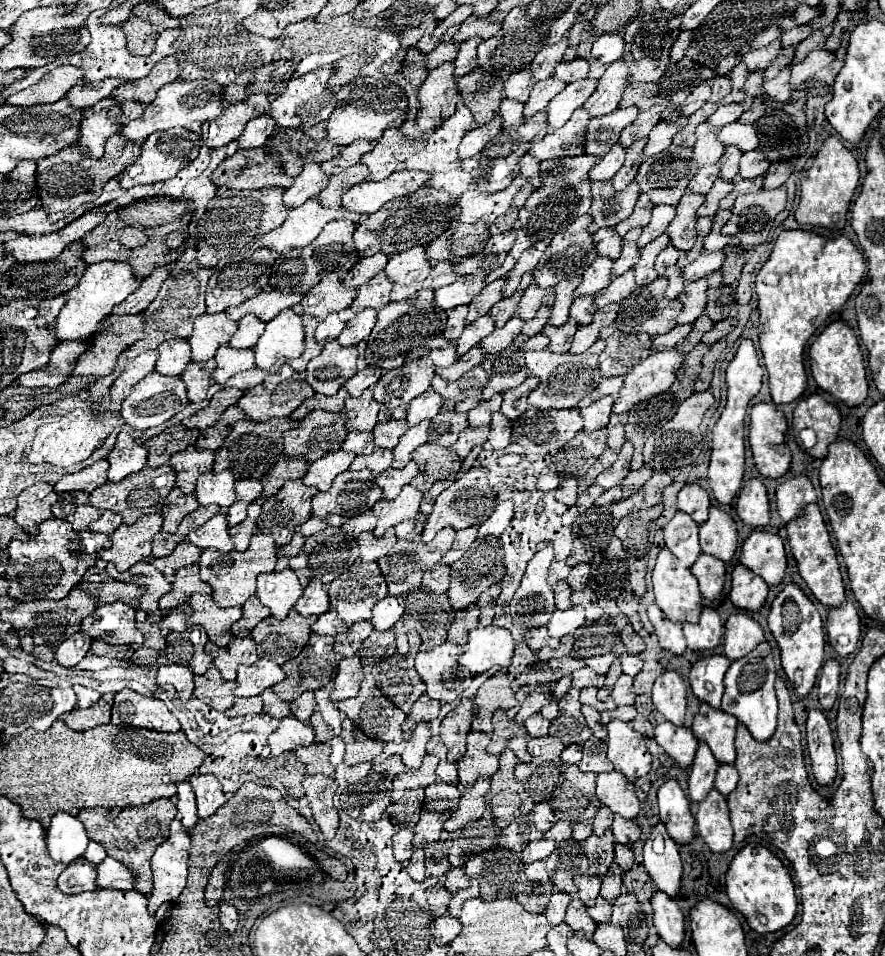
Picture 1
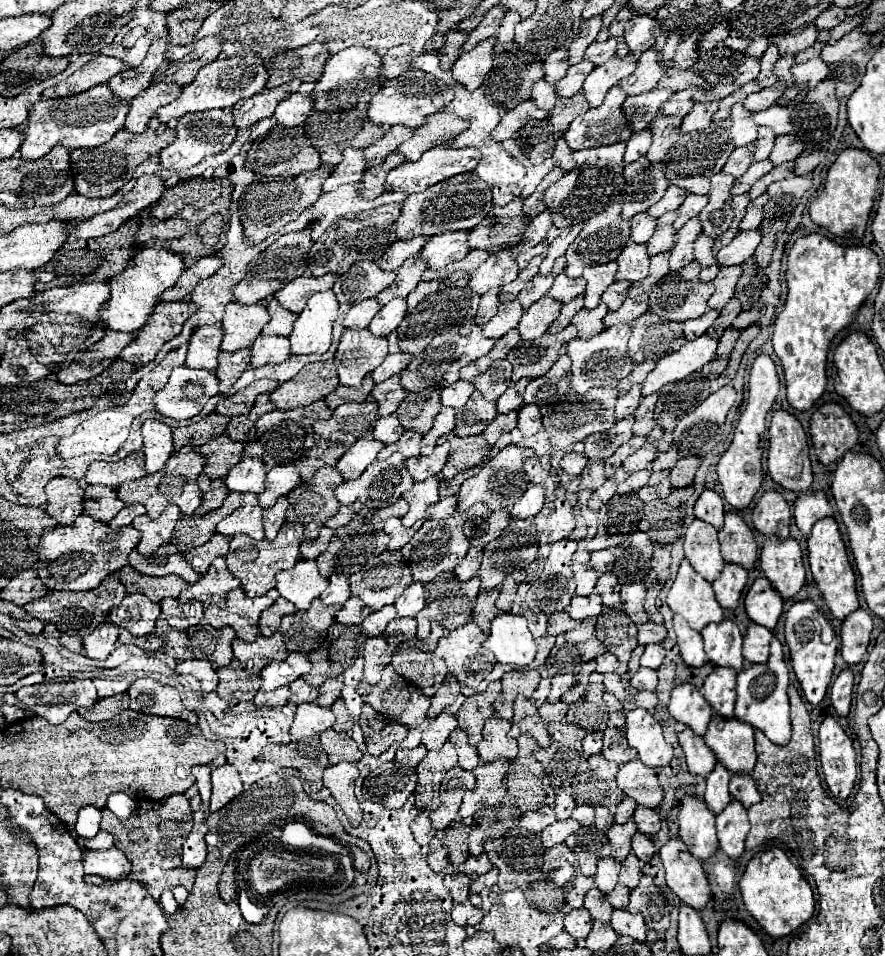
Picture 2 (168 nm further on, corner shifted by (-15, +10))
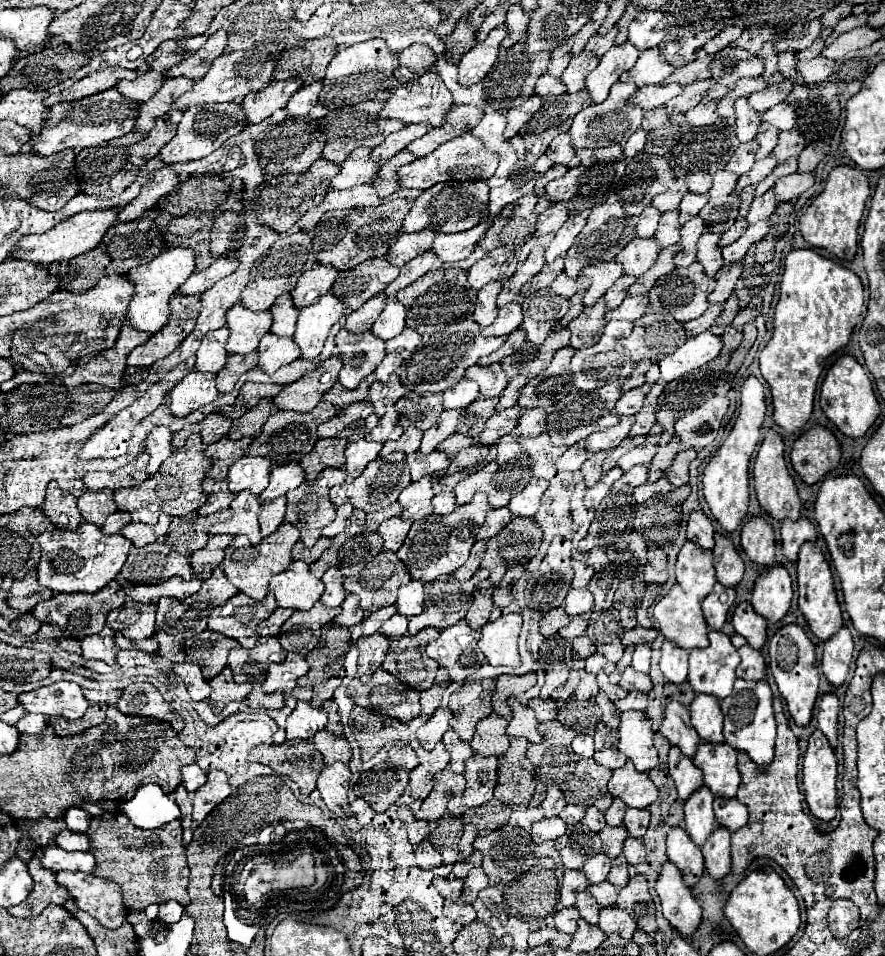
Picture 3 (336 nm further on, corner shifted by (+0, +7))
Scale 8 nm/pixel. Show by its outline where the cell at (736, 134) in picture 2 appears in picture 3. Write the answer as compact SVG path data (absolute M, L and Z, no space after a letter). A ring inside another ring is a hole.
M739 98L735 102L735 114L737 114L737 128L735 134L741 142L749 142L751 138L757 136L757 128L761 124L761 114L755 112L749 104L747 98Z

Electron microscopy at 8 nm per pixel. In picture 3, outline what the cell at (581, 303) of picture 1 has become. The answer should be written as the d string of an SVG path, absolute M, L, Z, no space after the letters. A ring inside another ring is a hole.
M621 276L617 282L615 282L615 286L603 296L605 298L605 302L607 302L607 306L609 308L617 308L617 306L621 306L621 302L625 300L625 296L627 296L627 288L635 282L637 278L635 276Z

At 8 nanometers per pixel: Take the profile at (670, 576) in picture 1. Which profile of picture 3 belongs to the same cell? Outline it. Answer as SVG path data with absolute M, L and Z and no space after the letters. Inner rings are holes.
M675 584L669 594L655 602L653 616L665 638L683 650L709 646L707 634L709 626L701 612L701 602L689 598L679 584Z

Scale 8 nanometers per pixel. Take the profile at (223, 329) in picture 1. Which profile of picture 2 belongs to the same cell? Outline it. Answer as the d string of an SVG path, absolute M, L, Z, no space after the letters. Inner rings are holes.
M236 301L228 303L224 309L224 317L222 317L222 343L220 343L220 351L238 351L244 347L252 345L252 339L256 339L264 327L264 323L268 323L268 311L262 305L240 305Z

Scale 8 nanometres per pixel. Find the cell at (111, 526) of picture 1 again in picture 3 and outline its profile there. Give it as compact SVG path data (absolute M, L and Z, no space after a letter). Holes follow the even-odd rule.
M117 510L117 512L113 512L109 518L107 518L107 522L105 522L105 526L101 528L101 532L105 532L105 534L117 534L125 524L129 524L131 522L131 514L129 512L123 512L123 510Z

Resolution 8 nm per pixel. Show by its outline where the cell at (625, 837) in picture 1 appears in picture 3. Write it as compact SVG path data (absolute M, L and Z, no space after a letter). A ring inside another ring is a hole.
M627 808L623 826L629 830L629 836L633 836L633 838L643 838L645 832L647 832L647 826L649 826L649 810Z

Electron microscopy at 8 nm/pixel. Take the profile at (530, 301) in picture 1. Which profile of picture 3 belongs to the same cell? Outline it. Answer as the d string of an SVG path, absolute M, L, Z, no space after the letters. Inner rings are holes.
M559 274L559 276L555 278L555 282L551 284L551 290L553 290L555 294L561 294L561 296L565 296L565 298L571 298L575 292L581 290L581 282L583 282L583 280L579 280L579 278L569 278L567 274Z

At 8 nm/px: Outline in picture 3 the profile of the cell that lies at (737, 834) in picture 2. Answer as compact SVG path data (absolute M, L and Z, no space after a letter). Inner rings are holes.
M717 828L709 842L701 848L703 858L705 858L705 868L711 878L721 880L731 872L731 854L729 854L729 838L731 834L725 834L725 830Z

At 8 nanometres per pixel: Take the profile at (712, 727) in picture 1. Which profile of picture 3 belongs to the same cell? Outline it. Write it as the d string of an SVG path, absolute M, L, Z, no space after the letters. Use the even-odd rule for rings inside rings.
M701 742L693 758L693 764L703 770L705 786L715 796L735 798L741 782L735 760L737 752L729 750L729 746L705 746L705 742Z

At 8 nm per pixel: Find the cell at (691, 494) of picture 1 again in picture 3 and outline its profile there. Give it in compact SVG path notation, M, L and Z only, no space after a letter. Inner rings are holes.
M701 510L693 512L689 518L689 524L687 524L687 540L695 542L697 546L701 546L705 550L713 550L713 546L715 546L713 536L715 536L715 530L713 530L711 520Z

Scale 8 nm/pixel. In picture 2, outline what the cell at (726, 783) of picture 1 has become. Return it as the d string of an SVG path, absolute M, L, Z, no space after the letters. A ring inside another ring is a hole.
M734 773L730 779L730 795L744 803L744 807L750 807L752 803L760 801L760 793L756 789L756 783L752 775L748 773Z

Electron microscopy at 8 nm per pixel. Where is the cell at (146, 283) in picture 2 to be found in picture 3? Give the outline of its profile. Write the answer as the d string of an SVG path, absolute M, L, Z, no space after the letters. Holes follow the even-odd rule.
M171 248L165 250L159 258L145 266L137 266L129 270L129 278L135 282L135 294L129 304L129 312L125 322L135 326L137 330L145 332L159 332L165 322L169 320L169 302L175 296L175 292L181 288L181 284L195 272L195 252L189 248Z

